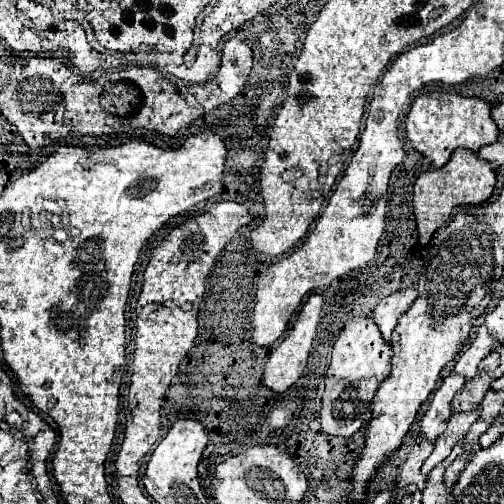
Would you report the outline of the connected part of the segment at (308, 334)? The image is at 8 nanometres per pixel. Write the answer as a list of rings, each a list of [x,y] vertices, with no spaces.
[[[311,295],[301,313],[297,315],[291,331],[287,333],[287,337],[281,341],[281,345],[271,351],[269,355],[269,361],[265,365],[265,377],[263,377],[263,383],[265,387],[269,387],[271,391],[275,393],[283,393],[287,391],[303,373],[305,365],[307,365],[307,359],[309,359],[309,353],[311,353],[311,347],[313,347],[313,341],[317,337],[317,325],[319,325],[319,313],[321,313],[321,307],[323,307],[323,297],[321,295]]]

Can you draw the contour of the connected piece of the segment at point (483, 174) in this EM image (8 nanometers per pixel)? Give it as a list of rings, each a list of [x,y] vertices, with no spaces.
[[[457,149],[449,163],[443,165],[441,169],[425,171],[417,177],[415,183],[415,197],[413,197],[413,207],[415,207],[415,221],[417,221],[417,231],[419,231],[419,243],[427,245],[433,233],[447,223],[451,217],[451,211],[459,205],[479,205],[485,203],[495,189],[497,177],[495,169],[491,163],[483,161],[477,157],[477,153],[467,151],[467,149]]]

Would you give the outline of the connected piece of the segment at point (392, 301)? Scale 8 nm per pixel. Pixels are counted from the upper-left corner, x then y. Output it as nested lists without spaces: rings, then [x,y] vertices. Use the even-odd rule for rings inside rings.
[[[405,287],[401,291],[395,291],[393,295],[385,297],[375,307],[375,311],[371,313],[371,317],[379,325],[381,335],[385,337],[385,341],[391,339],[391,333],[393,333],[393,329],[395,329],[401,313],[405,313],[415,299],[417,299],[417,289],[415,287]]]

